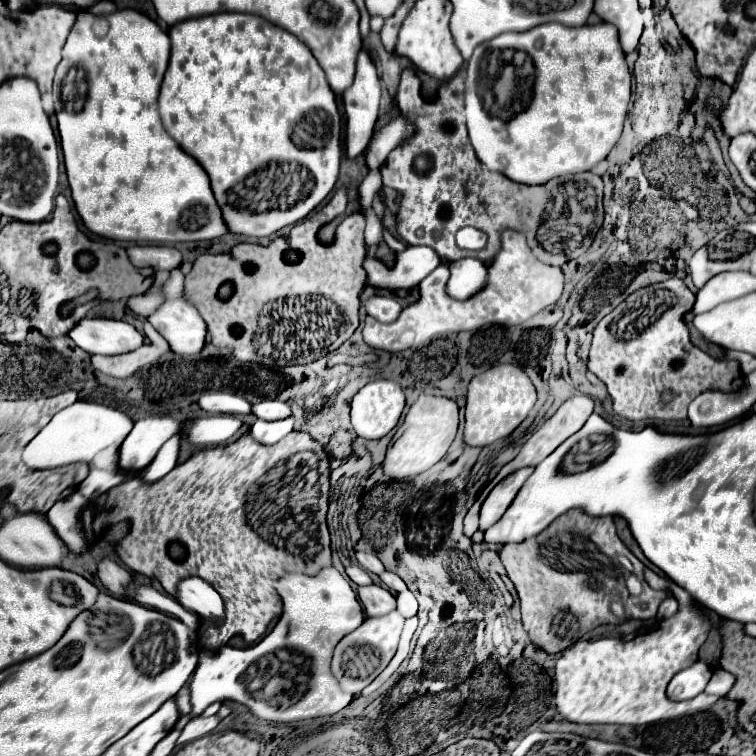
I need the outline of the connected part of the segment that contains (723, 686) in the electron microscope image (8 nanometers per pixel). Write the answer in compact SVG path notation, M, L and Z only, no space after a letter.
M714 668L712 670L712 680L706 684L704 692L706 694L716 694L716 696L726 696L730 688L734 686L736 678L730 672L724 672L724 668Z

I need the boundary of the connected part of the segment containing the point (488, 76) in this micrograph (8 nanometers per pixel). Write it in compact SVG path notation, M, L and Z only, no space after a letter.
M548 22L540 24L528 32L506 32L500 34L474 50L472 58L468 60L466 68L466 126L468 126L468 136L470 142L476 150L476 156L480 158L482 164L486 164L490 170L496 170L504 176L508 176L514 182L520 184L546 184L548 180L564 174L576 174L576 172L586 172L592 170L600 160L608 156L612 146L618 142L622 134L622 124L628 114L628 102L630 102L630 88L632 88L632 74L630 68L624 60L624 52L618 42L618 30L610 22L600 22L594 26L580 26L580 28L570 28L558 22Z

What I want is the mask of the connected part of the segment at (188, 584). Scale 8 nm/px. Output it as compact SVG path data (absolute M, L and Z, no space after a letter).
M200 576L182 578L176 586L174 596L188 612L200 616L202 620L224 618L224 602L220 594Z

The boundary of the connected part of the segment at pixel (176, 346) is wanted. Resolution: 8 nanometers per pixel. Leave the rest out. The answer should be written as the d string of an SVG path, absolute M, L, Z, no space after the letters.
M162 304L148 322L168 340L170 348L180 356L202 350L206 322L192 304Z

